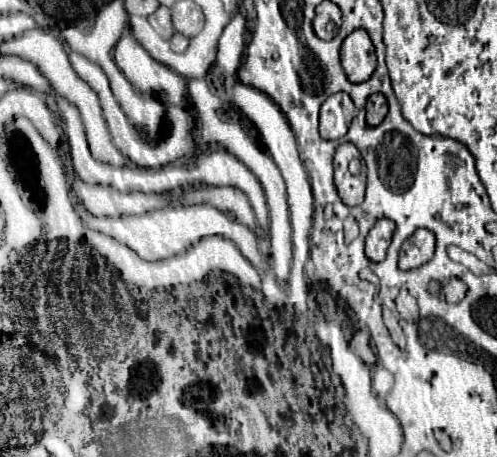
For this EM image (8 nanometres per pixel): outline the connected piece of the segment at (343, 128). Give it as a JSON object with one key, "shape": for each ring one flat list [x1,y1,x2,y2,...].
{"shape":[[346,92,328,96,320,108,320,136,322,136,322,140,344,138,352,118,354,118,354,104]]}

